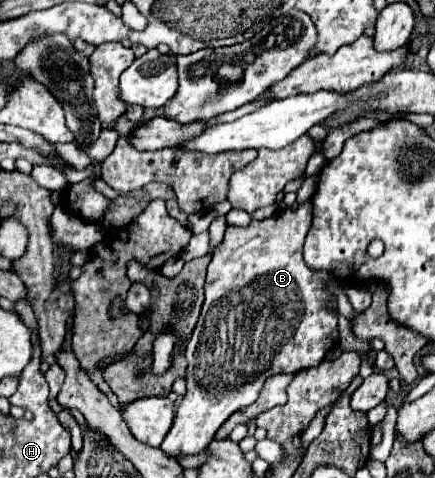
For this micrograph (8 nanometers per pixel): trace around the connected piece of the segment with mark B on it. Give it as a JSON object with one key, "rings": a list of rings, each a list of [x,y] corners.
{"rings":[[[304,202],[304,204],[298,204],[296,210],[286,208],[278,216],[272,216],[272,218],[266,218],[266,220],[260,220],[260,222],[252,220],[252,224],[248,228],[228,226],[222,244],[214,250],[214,256],[212,256],[212,260],[208,264],[208,274],[206,274],[206,284],[204,284],[206,300],[204,300],[204,306],[202,306],[202,314],[198,318],[198,326],[194,328],[190,340],[186,342],[186,350],[184,350],[184,356],[186,356],[186,362],[188,362],[188,366],[186,366],[186,394],[184,394],[184,398],[178,404],[172,430],[168,432],[168,436],[164,438],[164,442],[160,446],[164,454],[170,454],[170,458],[178,460],[178,456],[196,456],[202,450],[206,450],[208,444],[212,442],[216,430],[226,422],[226,418],[230,414],[234,414],[236,410],[256,402],[266,378],[270,378],[274,374],[282,374],[282,372],[290,374],[290,372],[298,372],[298,370],[304,370],[304,368],[310,368],[310,366],[318,366],[324,360],[324,354],[338,344],[338,326],[336,326],[338,322],[336,322],[336,316],[326,310],[326,304],[332,298],[326,292],[326,282],[328,282],[330,274],[328,272],[314,272],[302,260],[302,244],[304,244],[308,228],[310,228],[310,222],[312,222],[312,204]]]}

